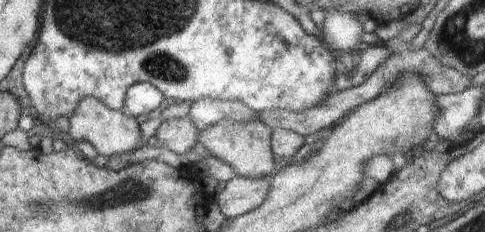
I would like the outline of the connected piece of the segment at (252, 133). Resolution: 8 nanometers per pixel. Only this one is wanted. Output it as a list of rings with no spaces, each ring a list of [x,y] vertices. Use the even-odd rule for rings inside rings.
[[[258,118],[248,123],[222,119],[199,131],[198,143],[202,143],[208,149],[210,156],[237,169],[237,175],[258,179],[258,177],[269,177],[274,169],[276,156],[271,148],[272,133],[272,129]]]

